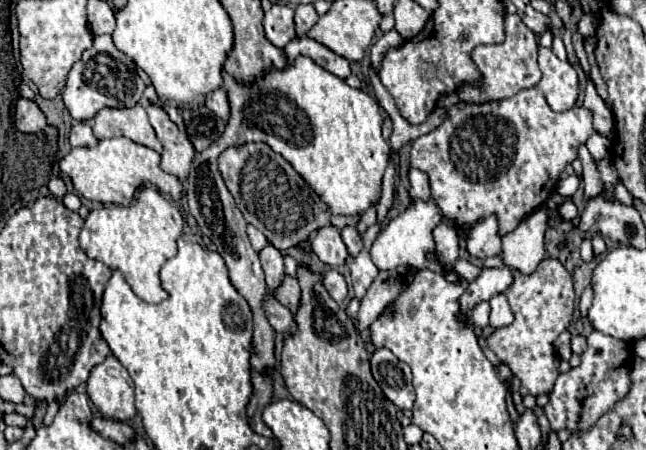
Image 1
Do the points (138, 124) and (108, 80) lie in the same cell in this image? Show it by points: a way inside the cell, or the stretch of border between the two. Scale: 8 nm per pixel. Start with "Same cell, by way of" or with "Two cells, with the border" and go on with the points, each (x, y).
Two cells, with the border (89, 122), (97, 115), (97, 112), (99, 112), (99, 110), (102, 110), (103, 108), (132, 108), (133, 106), (135, 106), (135, 104), (140, 103)

